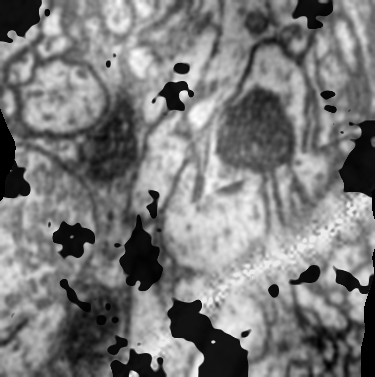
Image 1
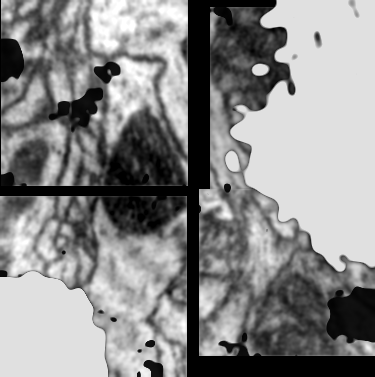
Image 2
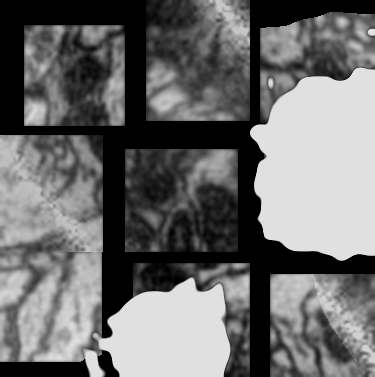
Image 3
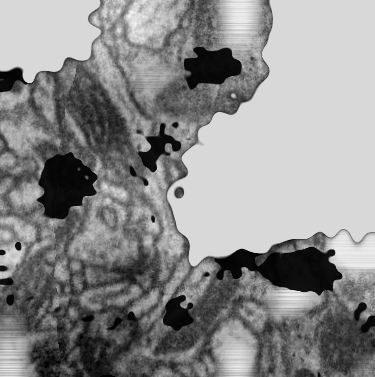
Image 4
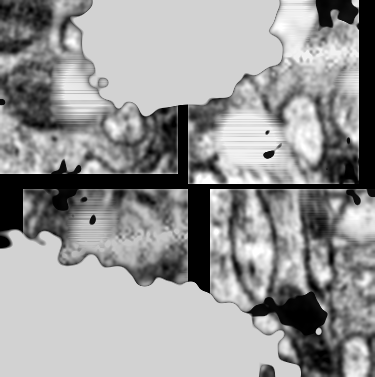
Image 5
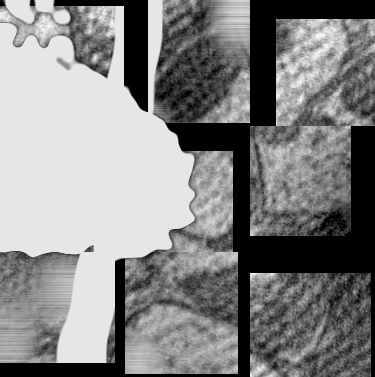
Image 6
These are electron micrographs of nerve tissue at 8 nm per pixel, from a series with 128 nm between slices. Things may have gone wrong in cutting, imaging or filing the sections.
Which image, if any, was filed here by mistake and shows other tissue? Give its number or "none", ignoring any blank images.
6

